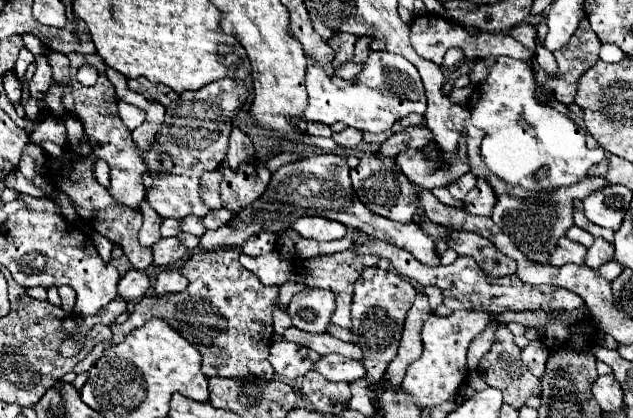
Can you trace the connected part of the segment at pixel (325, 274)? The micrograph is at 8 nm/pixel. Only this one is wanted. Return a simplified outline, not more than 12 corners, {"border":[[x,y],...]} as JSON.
{"border":[[352,250],[294,262],[308,286],[336,294],[332,324],[350,328],[354,284],[380,258]]}

